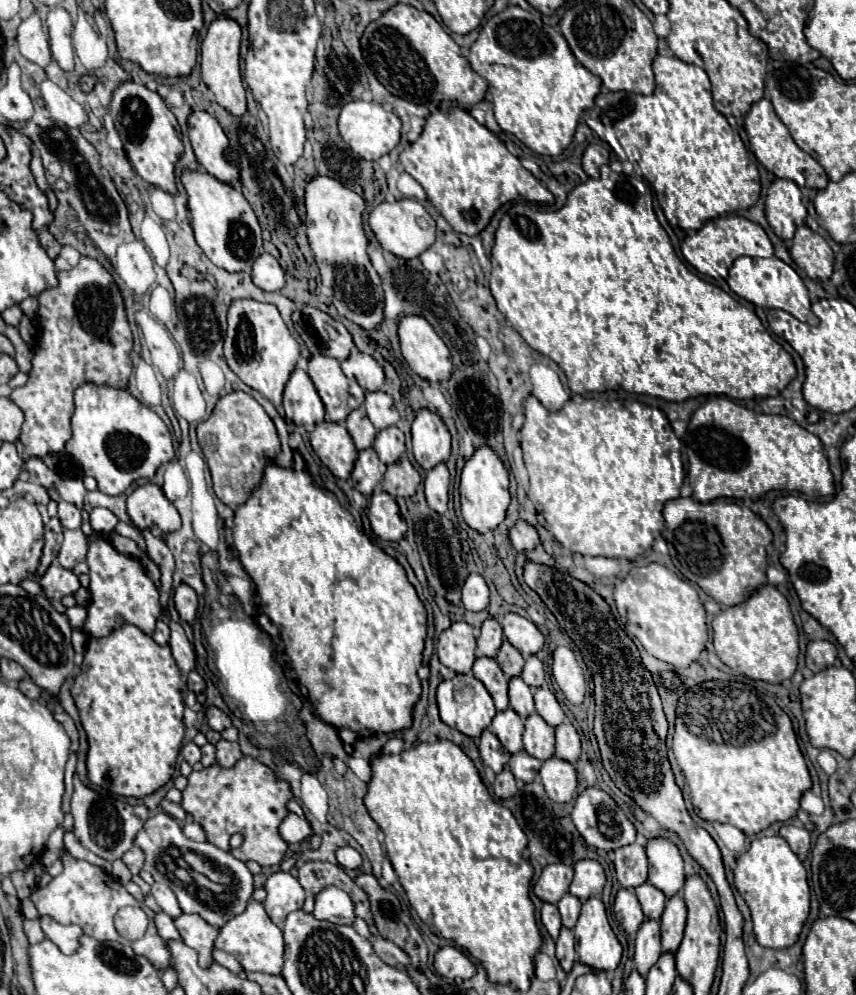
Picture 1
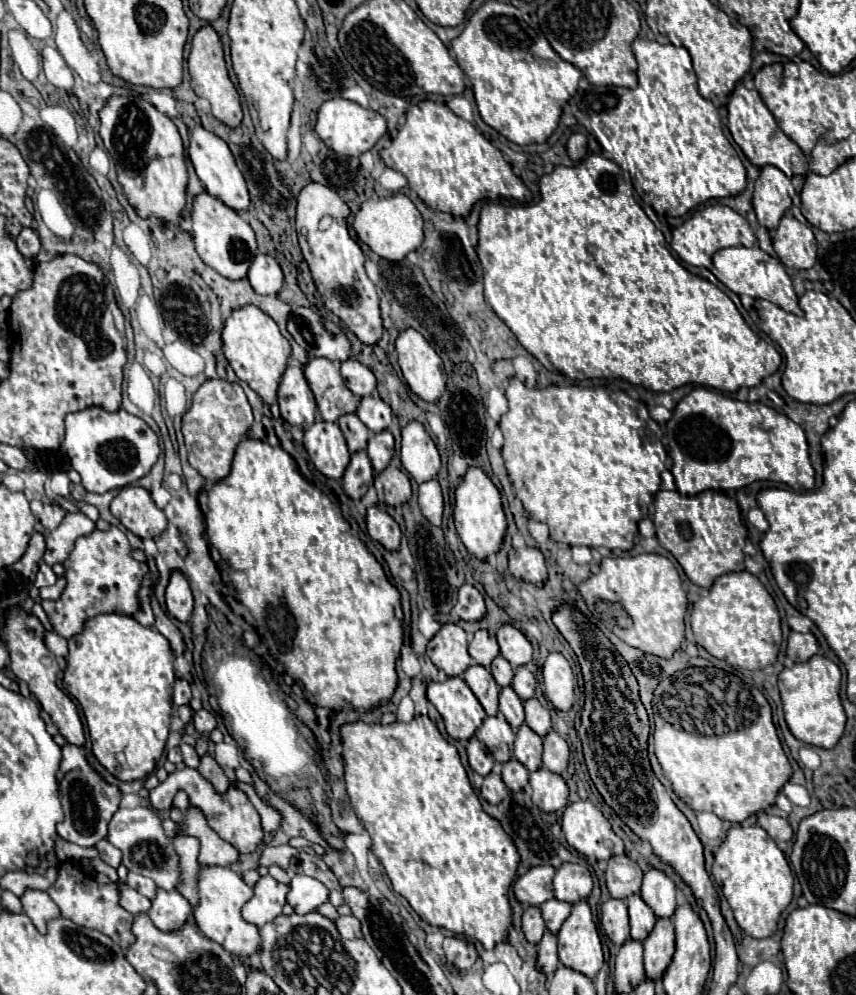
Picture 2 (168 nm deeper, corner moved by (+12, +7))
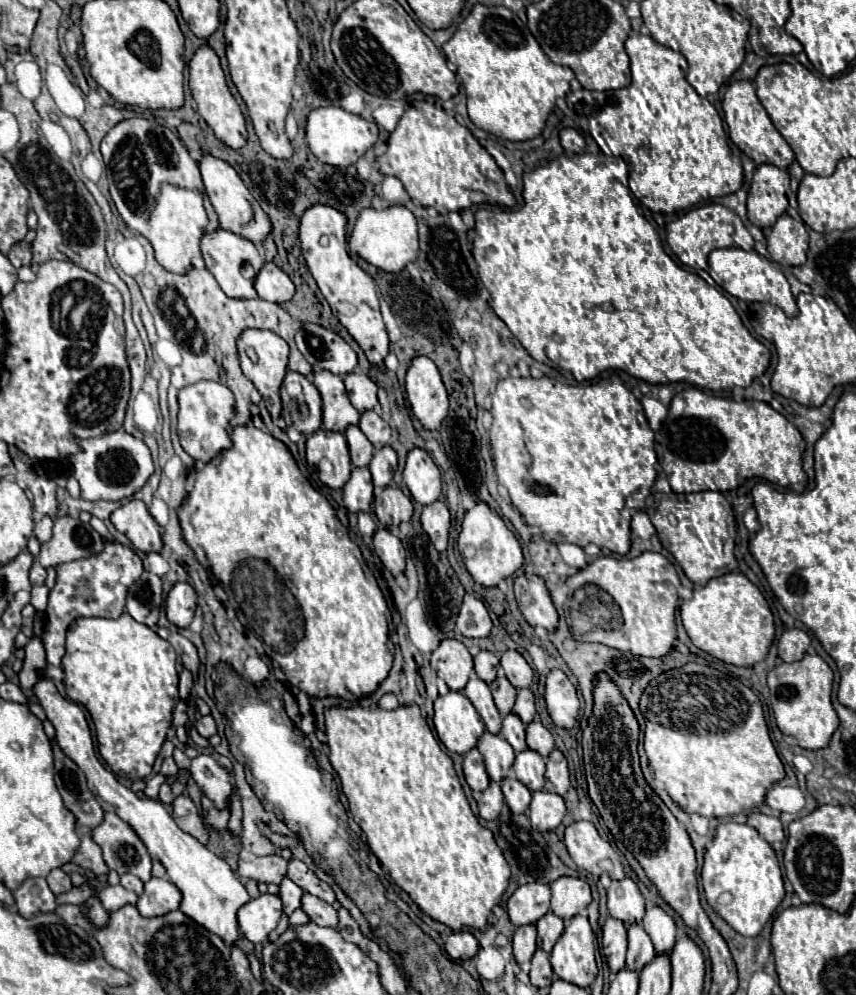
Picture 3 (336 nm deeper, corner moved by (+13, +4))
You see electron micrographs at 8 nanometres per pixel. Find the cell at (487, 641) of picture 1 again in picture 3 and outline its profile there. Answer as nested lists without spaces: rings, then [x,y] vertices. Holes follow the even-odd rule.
[[[481,651],[479,655],[475,655],[475,673],[487,685],[495,681],[497,669],[499,669],[499,655],[489,653],[489,651]]]

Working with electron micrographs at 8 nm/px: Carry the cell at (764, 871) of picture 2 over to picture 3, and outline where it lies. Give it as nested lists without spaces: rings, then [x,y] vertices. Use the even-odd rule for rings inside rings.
[[[721,823],[715,829],[715,839],[705,851],[701,869],[703,891],[707,903],[725,919],[737,933],[755,937],[761,933],[767,919],[775,913],[785,895],[783,875],[775,851],[749,825]]]

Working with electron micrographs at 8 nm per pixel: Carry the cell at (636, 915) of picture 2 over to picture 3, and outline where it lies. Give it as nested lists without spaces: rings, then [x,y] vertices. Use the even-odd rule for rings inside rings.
[[[629,925],[629,947],[627,947],[627,967],[631,971],[641,971],[655,957],[653,943],[641,925]]]

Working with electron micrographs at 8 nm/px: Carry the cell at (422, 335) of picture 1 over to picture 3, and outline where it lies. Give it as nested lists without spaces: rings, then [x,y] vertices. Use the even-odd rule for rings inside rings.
[[[417,357],[411,361],[405,391],[415,419],[425,429],[437,431],[449,413],[449,401],[439,369],[429,357]]]

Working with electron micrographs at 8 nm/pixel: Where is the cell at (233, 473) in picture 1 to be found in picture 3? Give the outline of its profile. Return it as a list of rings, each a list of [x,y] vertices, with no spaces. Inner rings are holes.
[[[199,381],[179,391],[179,441],[183,449],[201,463],[211,461],[219,451],[231,447],[229,419],[233,417],[233,393],[217,381]]]

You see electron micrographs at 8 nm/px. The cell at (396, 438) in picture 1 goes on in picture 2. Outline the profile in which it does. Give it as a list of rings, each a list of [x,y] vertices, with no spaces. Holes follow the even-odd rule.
[[[384,430],[380,434],[372,434],[370,440],[368,440],[366,452],[370,456],[370,462],[372,462],[374,470],[382,472],[388,466],[392,454],[394,454],[394,438],[392,438],[392,434],[388,430]]]

